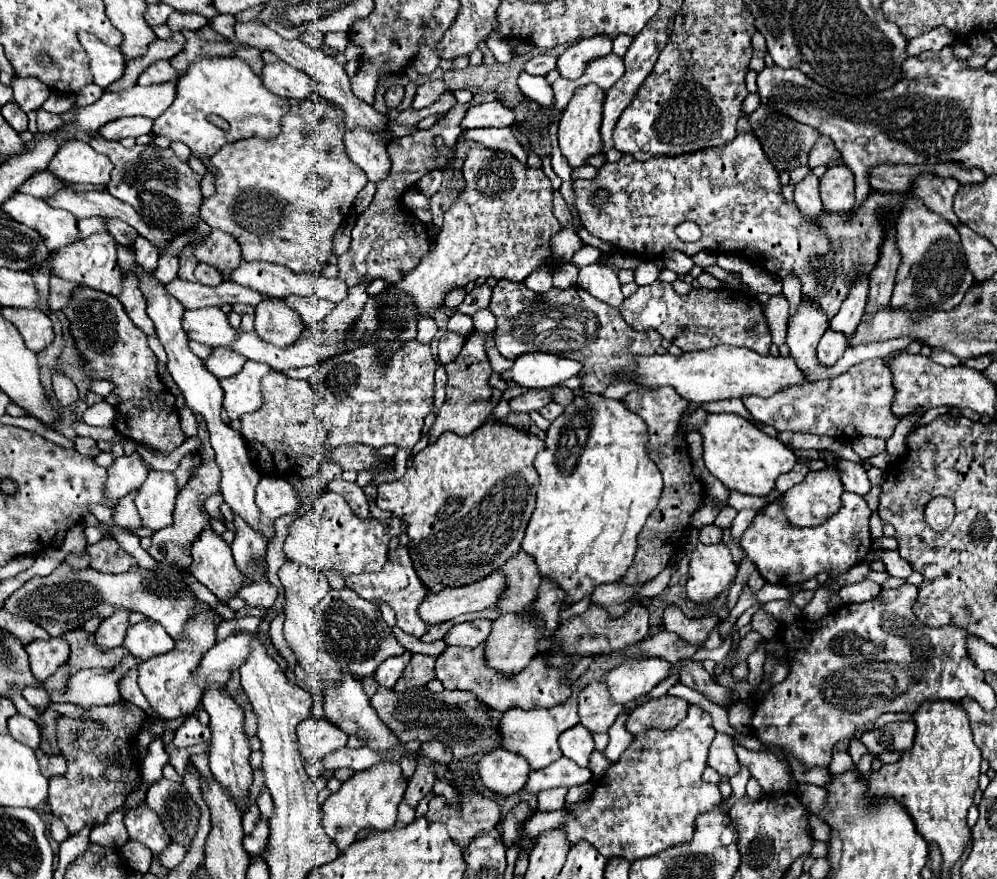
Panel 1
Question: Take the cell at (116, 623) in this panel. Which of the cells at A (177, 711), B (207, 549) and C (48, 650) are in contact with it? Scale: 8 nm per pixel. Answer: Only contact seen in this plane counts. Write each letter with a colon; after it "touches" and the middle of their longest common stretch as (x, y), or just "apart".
A: apart
B: apart
C: apart

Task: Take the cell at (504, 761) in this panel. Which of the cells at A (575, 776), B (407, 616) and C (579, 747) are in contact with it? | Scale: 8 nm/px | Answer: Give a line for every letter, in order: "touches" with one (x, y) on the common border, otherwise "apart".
A: touches (527, 778)
B: apart
C: apart

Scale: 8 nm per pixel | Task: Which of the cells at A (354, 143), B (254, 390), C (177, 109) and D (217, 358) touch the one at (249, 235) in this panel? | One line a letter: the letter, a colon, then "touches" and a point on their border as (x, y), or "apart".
A: touches (351, 159)
B: apart
C: touches (256, 136)
D: apart

